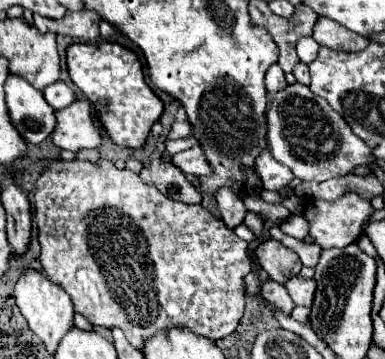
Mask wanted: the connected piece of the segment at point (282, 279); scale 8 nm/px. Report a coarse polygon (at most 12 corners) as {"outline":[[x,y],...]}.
{"outline":[[276,239],[256,247],[258,263],[276,283],[302,269],[298,255]]}

